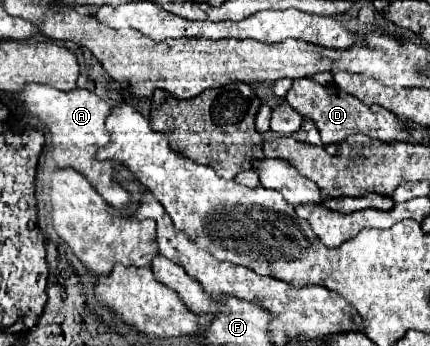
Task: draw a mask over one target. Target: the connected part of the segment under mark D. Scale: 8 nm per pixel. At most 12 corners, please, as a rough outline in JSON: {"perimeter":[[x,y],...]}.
{"perimeter":[[296,79],[290,107],[310,117],[322,143],[364,133],[406,141],[408,127],[384,107],[336,85]]}

